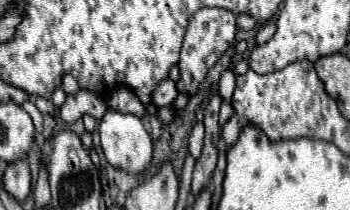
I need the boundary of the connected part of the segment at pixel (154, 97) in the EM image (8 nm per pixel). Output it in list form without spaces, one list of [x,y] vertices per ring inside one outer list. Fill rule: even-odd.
[[[163,80],[155,90],[153,90],[153,94],[151,94],[151,104],[153,106],[169,106],[173,100],[175,100],[175,96],[177,96],[179,92],[177,92],[177,88],[175,88],[175,82],[173,80]]]

